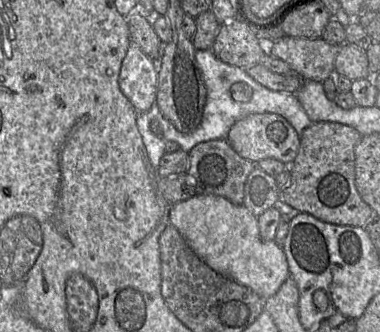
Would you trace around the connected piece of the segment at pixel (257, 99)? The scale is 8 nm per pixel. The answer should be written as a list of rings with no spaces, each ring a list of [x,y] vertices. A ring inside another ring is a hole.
[[[197,50],[195,58],[200,66],[207,87],[207,99],[199,126],[190,134],[179,132],[171,122],[165,119],[156,102],[146,112],[137,114],[136,124],[145,145],[149,160],[157,173],[161,157],[166,153],[166,143],[176,142],[181,150],[189,152],[199,143],[214,139],[226,139],[232,125],[250,114],[274,113],[284,117],[293,128],[301,134],[312,121],[307,116],[295,93],[275,91],[256,82],[244,68],[229,65],[218,59],[212,50]],[[152,121],[158,121],[162,136],[153,134],[150,129]]]

